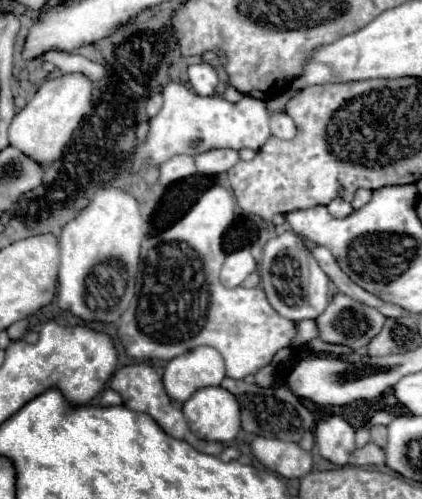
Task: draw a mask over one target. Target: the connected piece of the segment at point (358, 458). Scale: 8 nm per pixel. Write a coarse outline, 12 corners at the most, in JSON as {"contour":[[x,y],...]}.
{"contour":[[375,443],[359,447],[349,457],[349,465],[385,465],[381,447]]}

